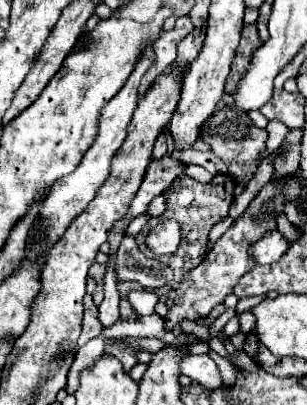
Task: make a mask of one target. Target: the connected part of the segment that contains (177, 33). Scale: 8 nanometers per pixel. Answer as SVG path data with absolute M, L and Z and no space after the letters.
M182 16L176 20L176 26L168 32L162 32L158 42L154 42L154 52L156 52L156 60L152 62L152 66L148 68L148 72L142 78L142 86L140 86L140 94L144 94L148 90L148 86L154 82L156 76L160 76L176 58L176 48L180 44L180 40L194 30L194 24L188 16Z

